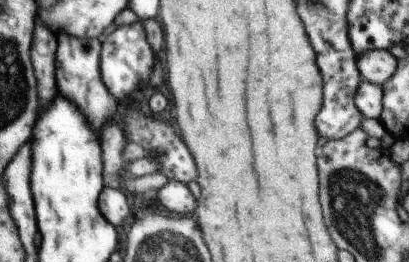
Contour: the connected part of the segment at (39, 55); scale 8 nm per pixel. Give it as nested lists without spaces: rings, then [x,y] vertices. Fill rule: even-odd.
[[[39,19],[33,30],[34,46],[34,70],[38,70],[38,82],[42,84],[42,110],[52,104],[52,98],[56,98],[56,44],[57,36],[46,27]]]

